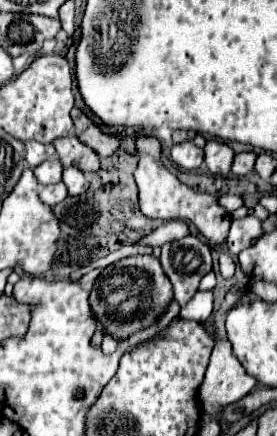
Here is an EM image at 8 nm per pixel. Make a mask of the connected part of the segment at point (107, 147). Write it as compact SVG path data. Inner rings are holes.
M72 108L72 120L74 120L74 130L76 130L76 136L80 138L80 142L88 144L102 158L106 158L118 150L118 144L120 144L118 136L96 126L80 108Z

